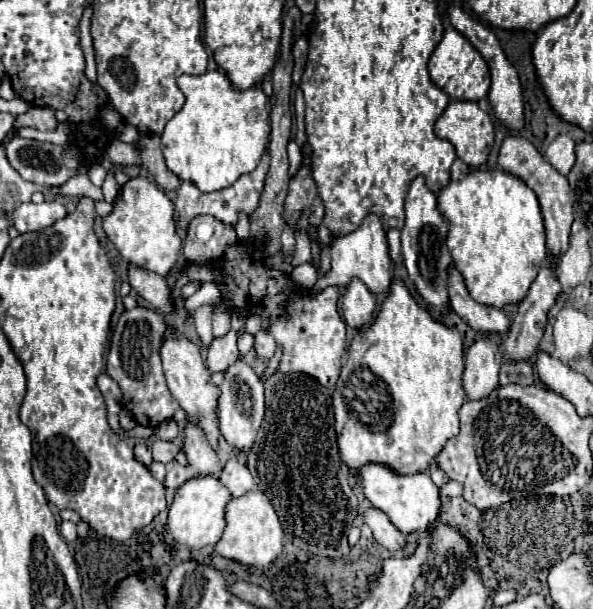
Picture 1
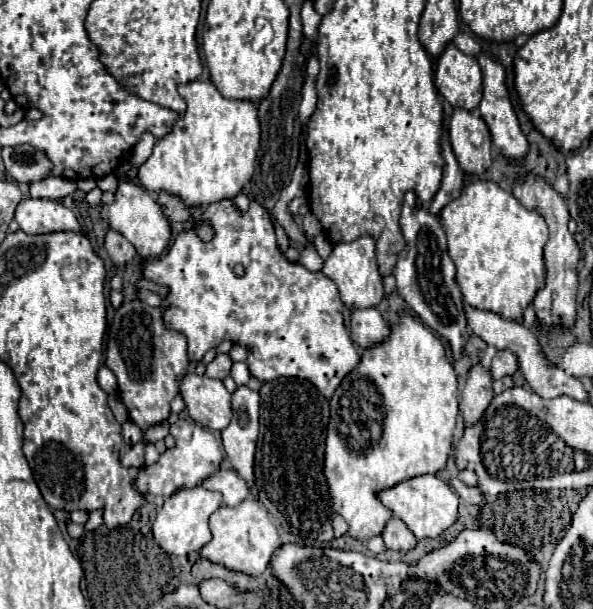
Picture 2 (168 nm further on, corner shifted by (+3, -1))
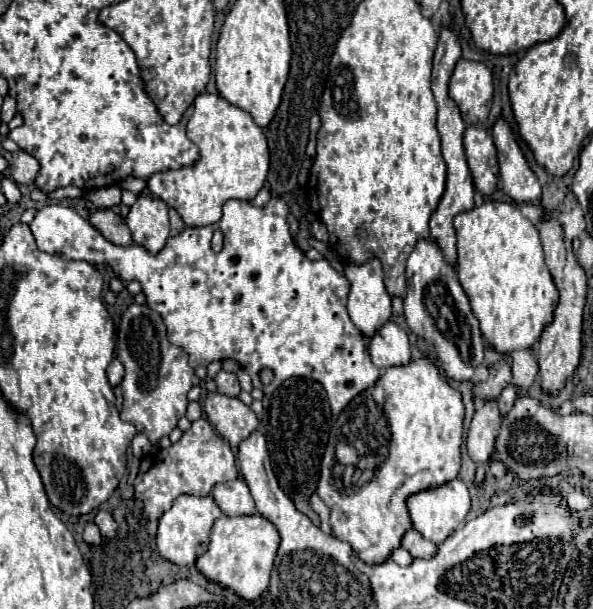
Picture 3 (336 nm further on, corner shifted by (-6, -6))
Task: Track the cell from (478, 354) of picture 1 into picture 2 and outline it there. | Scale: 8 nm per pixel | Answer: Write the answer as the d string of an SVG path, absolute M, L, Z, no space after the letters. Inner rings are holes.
M475 364L467 376L467 382L461 390L461 402L459 402L459 412L463 416L465 426L469 428L471 424L477 424L487 410L487 406L493 400L493 388L491 388L491 374L487 368L481 364Z

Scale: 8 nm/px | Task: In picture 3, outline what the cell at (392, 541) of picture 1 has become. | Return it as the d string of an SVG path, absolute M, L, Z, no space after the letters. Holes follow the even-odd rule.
M414 527L406 531L406 535L402 537L402 549L406 549L412 557L434 557L436 555L436 545L428 539L424 539Z

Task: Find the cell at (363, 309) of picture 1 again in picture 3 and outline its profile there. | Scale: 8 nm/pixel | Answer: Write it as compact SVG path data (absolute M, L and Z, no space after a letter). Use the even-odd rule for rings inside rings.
M386 321L368 341L368 353L372 357L372 363L378 369L386 369L392 365L404 365L410 357L410 343L406 331L394 323Z

